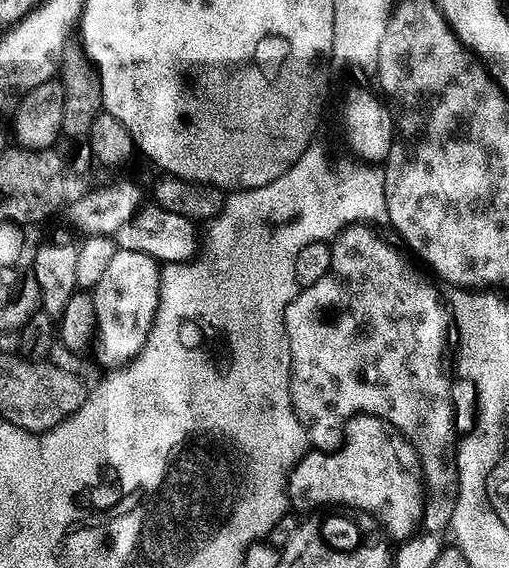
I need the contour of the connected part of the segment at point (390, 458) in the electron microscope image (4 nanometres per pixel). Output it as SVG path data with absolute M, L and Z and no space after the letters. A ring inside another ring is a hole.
M356 415L345 425L343 442L335 451L310 449L293 467L289 475L289 507L297 513L313 513L316 507L337 509L342 503L357 511L374 515L385 526L385 531L396 541L405 541L418 530L425 509L425 491L421 463L415 449L387 421L374 415Z

